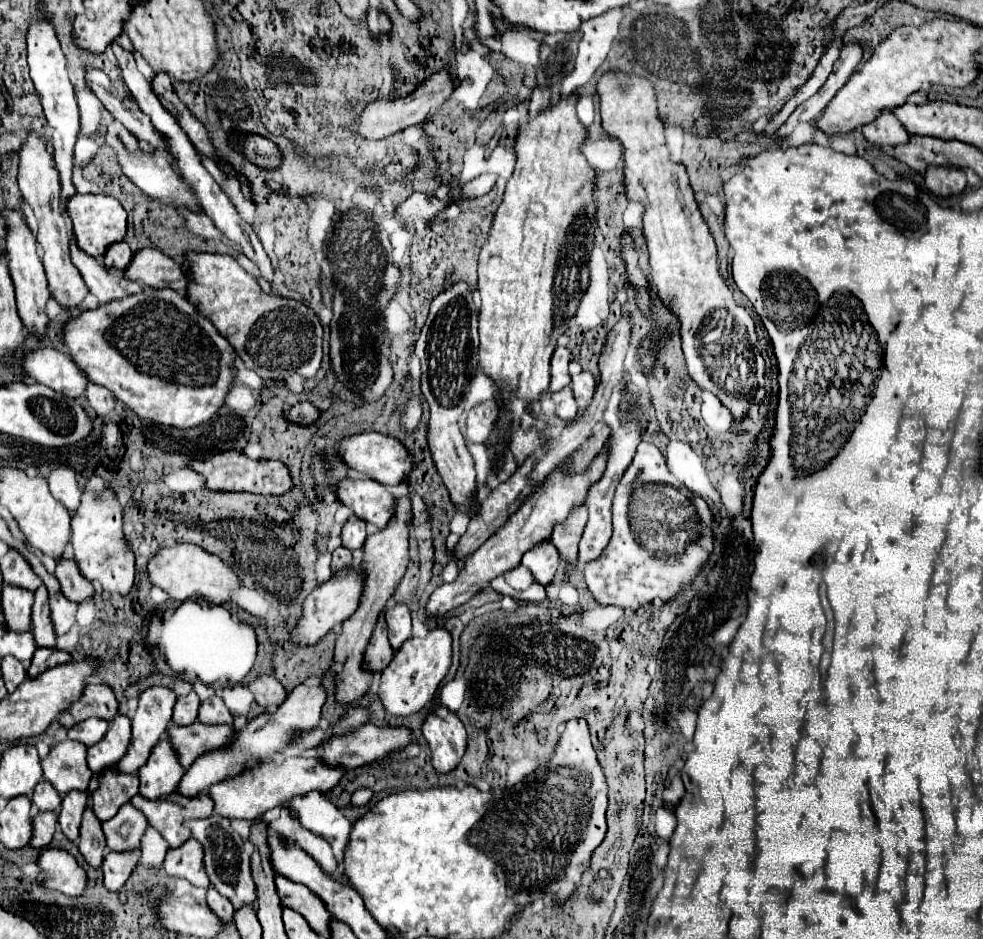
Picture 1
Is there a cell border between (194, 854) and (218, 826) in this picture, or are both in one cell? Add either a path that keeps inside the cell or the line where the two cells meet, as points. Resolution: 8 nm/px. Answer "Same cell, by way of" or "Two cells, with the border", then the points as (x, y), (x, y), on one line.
Two cells, with the border (192, 838), (203, 845), (205, 853), (204, 867), (210, 878), (211, 886)

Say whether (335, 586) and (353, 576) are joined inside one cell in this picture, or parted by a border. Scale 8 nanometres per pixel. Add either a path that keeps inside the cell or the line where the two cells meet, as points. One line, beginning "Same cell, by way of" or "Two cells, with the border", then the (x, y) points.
Same cell, by way of (345, 586)

